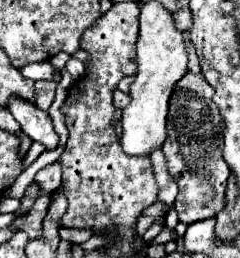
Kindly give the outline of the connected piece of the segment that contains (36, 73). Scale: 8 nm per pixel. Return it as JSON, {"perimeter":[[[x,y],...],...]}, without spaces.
{"perimeter":[[[50,62],[46,64],[30,64],[26,68],[22,68],[22,76],[30,78],[30,80],[52,80],[52,72],[54,72],[54,66]]]}

